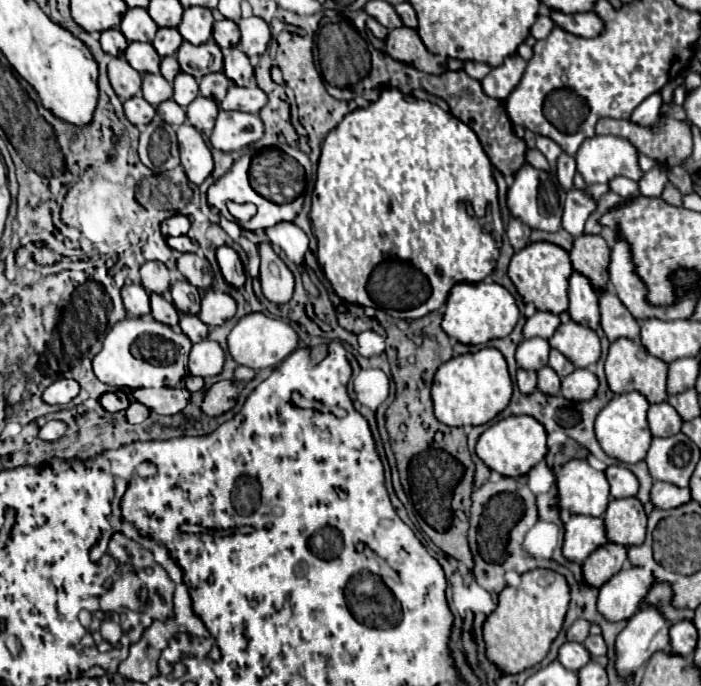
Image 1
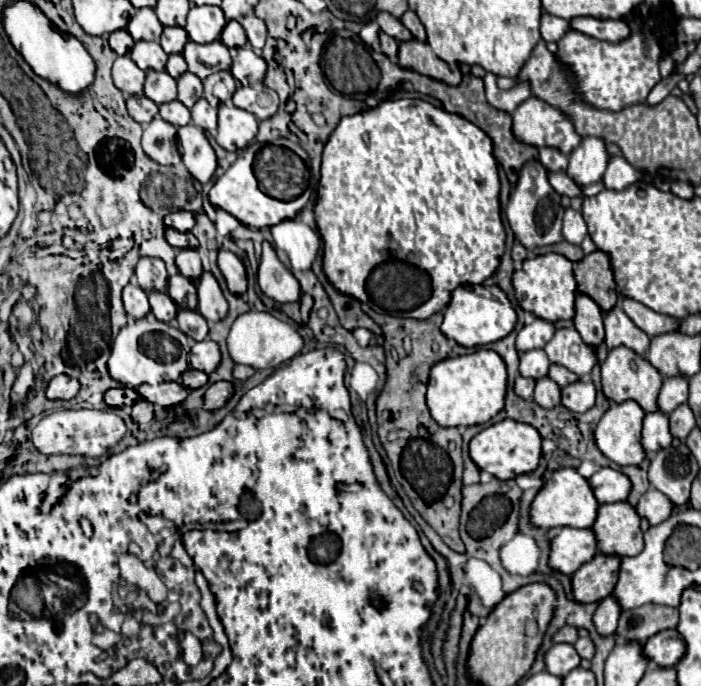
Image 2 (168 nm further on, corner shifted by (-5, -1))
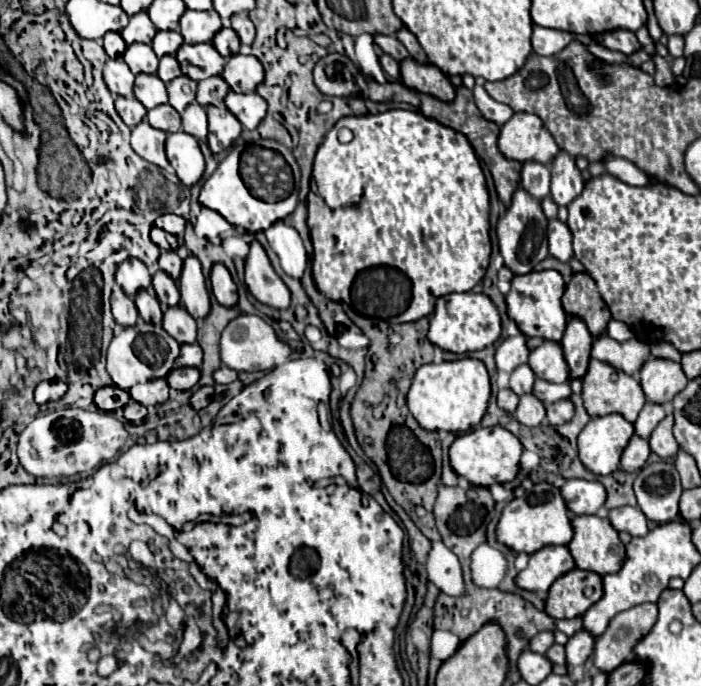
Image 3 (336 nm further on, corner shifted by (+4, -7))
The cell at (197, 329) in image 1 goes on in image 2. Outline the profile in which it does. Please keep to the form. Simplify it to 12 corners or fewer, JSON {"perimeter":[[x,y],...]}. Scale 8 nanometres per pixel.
{"perimeter":[[180,310],[178,328],[192,340],[208,336],[200,312]]}

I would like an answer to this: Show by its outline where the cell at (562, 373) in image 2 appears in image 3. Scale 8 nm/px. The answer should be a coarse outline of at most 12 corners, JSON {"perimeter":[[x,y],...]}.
{"perimeter":[[535,380],[533,394],[545,402],[557,402],[571,396],[567,382],[555,384]]}

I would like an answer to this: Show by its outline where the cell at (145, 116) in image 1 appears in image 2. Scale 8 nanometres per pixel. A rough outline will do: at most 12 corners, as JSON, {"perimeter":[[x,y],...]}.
{"perimeter":[[128,96],[130,116],[146,126],[158,106],[146,96]]}

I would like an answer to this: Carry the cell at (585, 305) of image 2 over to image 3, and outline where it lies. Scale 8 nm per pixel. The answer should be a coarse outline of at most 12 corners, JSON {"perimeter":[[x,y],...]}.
{"perimeter":[[577,316],[569,318],[561,346],[571,378],[587,372],[593,336]]}

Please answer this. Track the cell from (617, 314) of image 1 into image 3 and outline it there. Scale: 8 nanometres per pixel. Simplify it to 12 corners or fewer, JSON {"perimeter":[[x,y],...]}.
{"perimeter":[[607,334],[593,340],[591,358],[637,374],[649,344]]}

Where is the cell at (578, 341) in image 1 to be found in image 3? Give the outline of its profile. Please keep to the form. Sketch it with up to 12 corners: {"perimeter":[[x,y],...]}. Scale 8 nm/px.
{"perimeter":[[545,340],[531,350],[529,366],[537,378],[569,382],[561,344]]}

